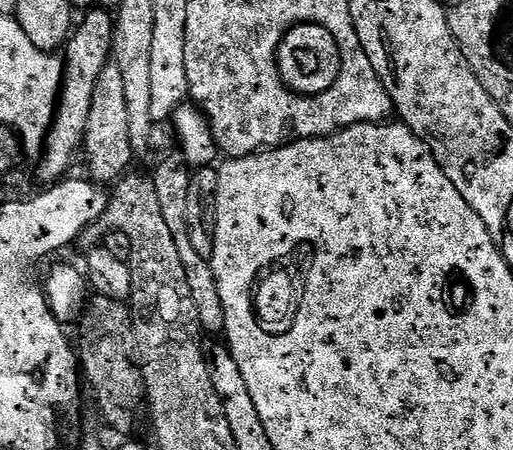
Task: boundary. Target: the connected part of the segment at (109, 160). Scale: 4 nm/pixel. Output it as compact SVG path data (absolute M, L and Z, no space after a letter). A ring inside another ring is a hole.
M113 62L108 63L101 73L92 97L92 108L88 118L88 130L86 131L86 143L84 145L84 156L90 159L89 179L99 186L110 186L121 180L123 176L131 171L130 163L136 159L136 153L132 146L132 138L128 134L128 105L125 103L124 77L120 66Z

